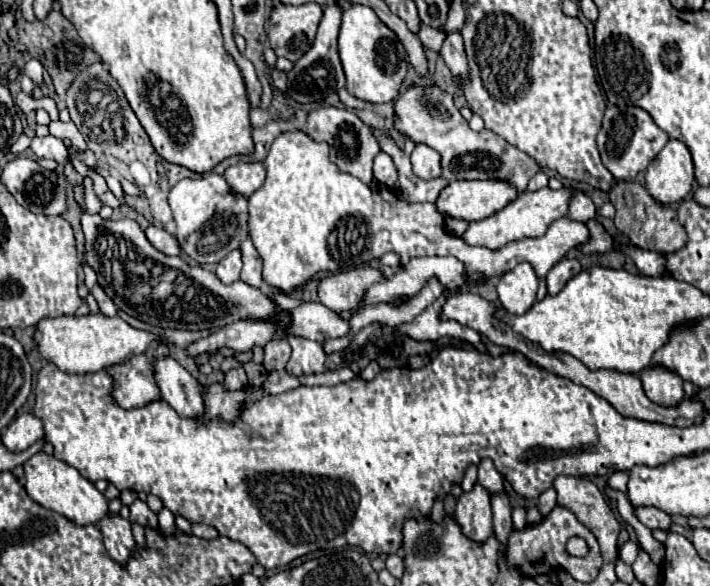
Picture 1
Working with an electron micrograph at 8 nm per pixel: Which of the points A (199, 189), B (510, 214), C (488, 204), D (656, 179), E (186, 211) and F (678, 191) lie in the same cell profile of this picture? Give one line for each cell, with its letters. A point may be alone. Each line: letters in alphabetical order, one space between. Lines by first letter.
A E
B
C
D F

